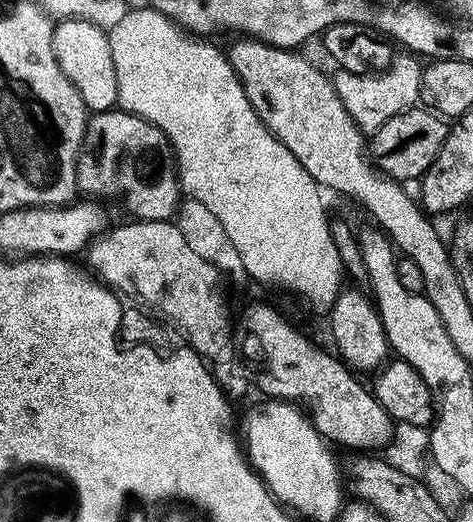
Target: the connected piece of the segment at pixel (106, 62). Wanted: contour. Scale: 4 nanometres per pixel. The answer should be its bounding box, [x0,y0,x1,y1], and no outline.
[52,20,118,113]

